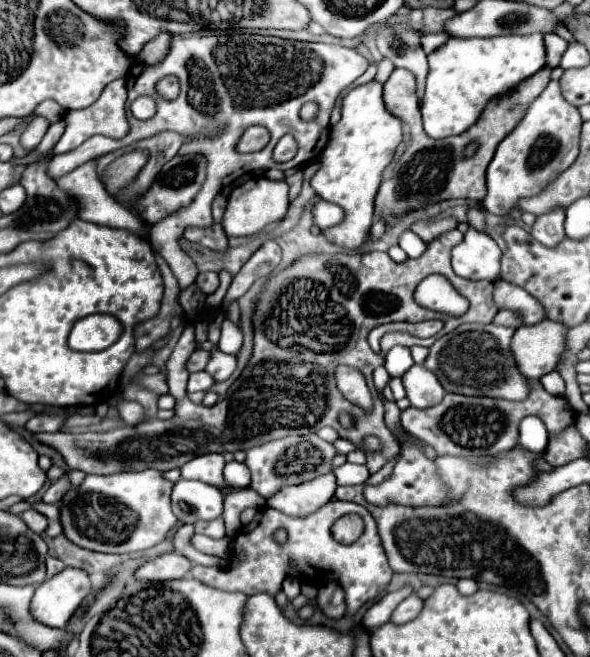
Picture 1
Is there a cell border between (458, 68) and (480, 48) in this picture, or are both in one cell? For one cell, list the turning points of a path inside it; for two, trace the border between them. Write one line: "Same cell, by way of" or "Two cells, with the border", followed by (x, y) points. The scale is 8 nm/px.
Same cell, by way of (469, 57)

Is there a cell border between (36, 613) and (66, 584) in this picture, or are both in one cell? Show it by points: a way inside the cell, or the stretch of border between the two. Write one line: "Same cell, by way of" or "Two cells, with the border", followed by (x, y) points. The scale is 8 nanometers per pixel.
Same cell, by way of (50, 597)

